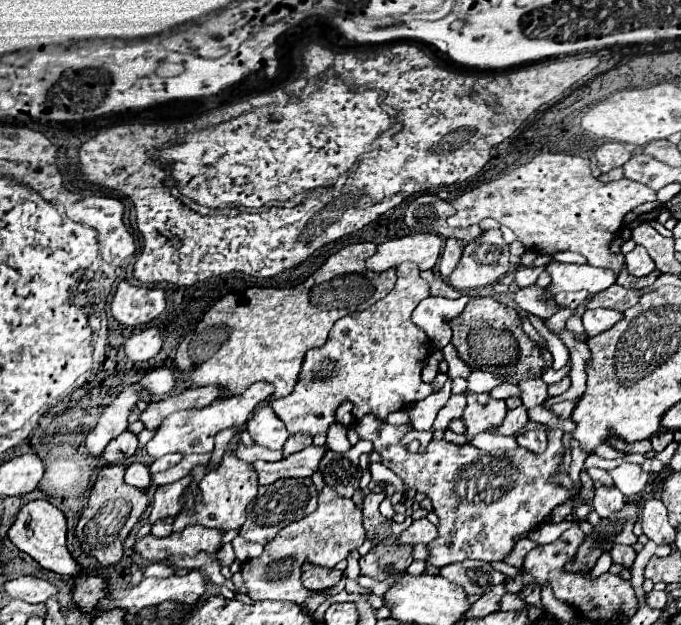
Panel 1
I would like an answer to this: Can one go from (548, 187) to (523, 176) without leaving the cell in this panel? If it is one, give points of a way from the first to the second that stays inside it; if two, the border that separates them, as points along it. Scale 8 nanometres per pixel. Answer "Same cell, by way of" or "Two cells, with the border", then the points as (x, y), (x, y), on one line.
Same cell, by way of (536, 178)

